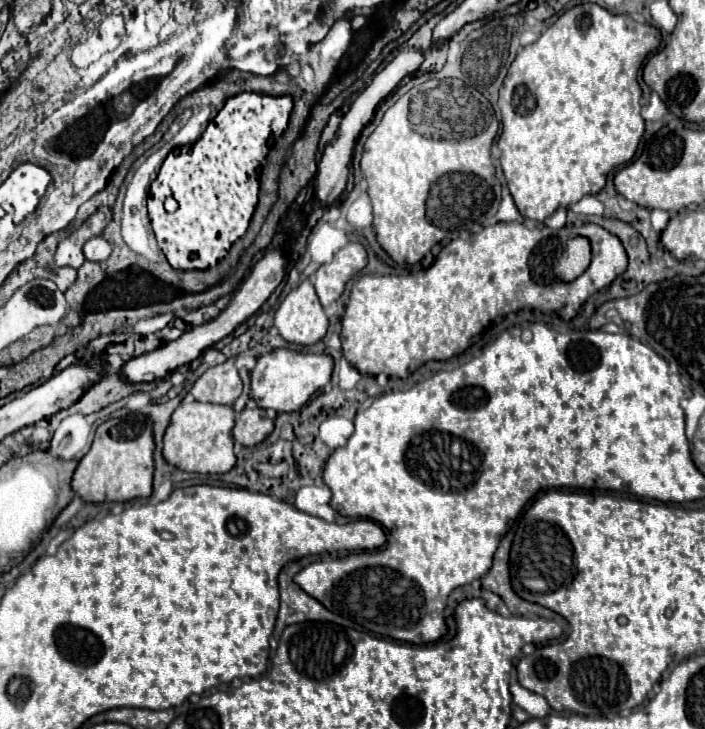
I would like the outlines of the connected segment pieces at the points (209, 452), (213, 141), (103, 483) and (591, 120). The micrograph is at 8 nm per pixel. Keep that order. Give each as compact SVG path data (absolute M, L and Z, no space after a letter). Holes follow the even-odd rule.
M182 402L172 414L168 432L164 434L164 458L184 472L200 474L224 474L234 468L234 428L236 412L228 404L210 404L210 402Z
M256 92L236 94L228 98L222 110L210 120L200 140L196 140L194 144L172 148L172 152L168 152L154 182L150 184L148 214L150 214L150 222L156 234L158 246L168 258L172 268L206 270L210 266L216 266L226 256L230 246L246 232L252 212L258 202L256 170L262 168L266 154L286 130L288 116L291 115L293 106L294 100L290 96L266 96L266 94L256 94ZM166 196L174 196L174 200L178 202L178 210L172 214L168 214L162 206Z
M128 414L128 420L110 418L96 428L96 436L90 452L80 460L72 488L84 502L126 502L132 498L148 498L152 494L152 478L154 478L154 434L152 420L144 414Z
M586 2L586 4L576 4L572 6L570 10L566 10L564 14L560 14L560 18L548 26L548 30L534 42L534 44L528 44L524 46L514 62L510 64L508 68L508 74L504 78L504 84L500 88L500 100L498 100L498 106L500 106L502 132L500 138L498 138L498 146L500 146L500 166L504 170L504 176L508 180L508 188L510 188L510 194L520 210L520 214L526 218L526 220L546 220L550 214L554 214L556 210L560 208L568 208L570 204L578 202L582 196L586 194L598 194L604 184L606 184L606 178L608 174L620 166L620 164L626 164L634 158L636 154L636 148L638 148L638 142L644 134L644 118L640 116L640 98L642 98L642 88L638 84L638 70L642 68L644 60L650 56L650 52L656 52L656 48L660 46L660 30L650 26L650 24L640 24L636 22L630 14L612 14L608 12L606 8L598 6L598 4L592 4L592 2Z

